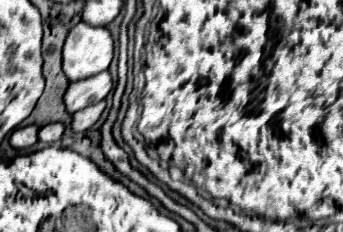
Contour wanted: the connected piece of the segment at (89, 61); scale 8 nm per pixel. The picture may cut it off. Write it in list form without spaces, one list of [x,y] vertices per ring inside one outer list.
[[[78,22],[72,26],[66,34],[64,46],[62,46],[62,70],[70,82],[82,80],[88,76],[94,76],[102,70],[108,70],[114,56],[114,40],[106,28],[94,28],[84,22]]]

